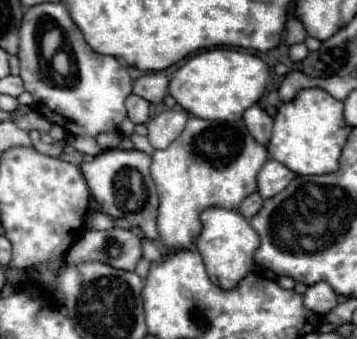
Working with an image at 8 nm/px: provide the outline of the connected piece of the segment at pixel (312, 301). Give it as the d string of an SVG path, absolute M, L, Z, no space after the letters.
M316 283L308 287L308 291L304 293L304 301L306 301L306 307L312 309L314 313L326 315L338 305L338 295L328 283Z

